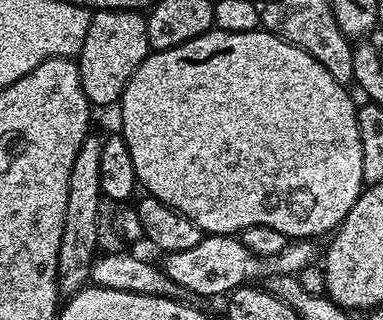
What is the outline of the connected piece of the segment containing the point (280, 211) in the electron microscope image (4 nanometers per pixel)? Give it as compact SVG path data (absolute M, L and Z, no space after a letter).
M213 29L202 37L194 37L194 41L186 41L174 49L152 51L144 58L134 77L130 77L118 104L118 131L124 136L126 149L130 149L130 161L134 161L137 184L143 190L145 187L148 190L145 192L151 198L190 217L190 221L194 221L201 231L210 235L239 236L241 231L250 229L250 225L270 225L270 229L278 229L278 233L288 236L289 240L308 241L316 237L312 235L327 236L335 232L366 186L362 177L362 141L356 120L358 107L352 104L348 90L345 84L326 73L326 69L322 69L322 65L318 65L310 53L290 45L269 31L257 29L250 33L226 33Z

